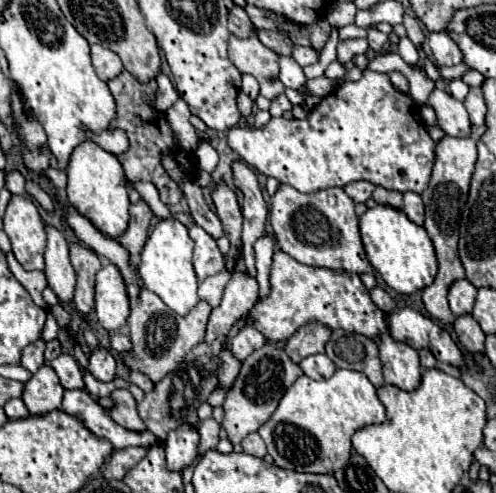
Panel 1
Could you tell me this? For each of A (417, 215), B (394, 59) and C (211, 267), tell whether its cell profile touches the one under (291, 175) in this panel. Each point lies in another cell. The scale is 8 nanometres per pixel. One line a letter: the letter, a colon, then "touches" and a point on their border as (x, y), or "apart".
A: touches (412, 191)
B: touches (377, 71)
C: apart

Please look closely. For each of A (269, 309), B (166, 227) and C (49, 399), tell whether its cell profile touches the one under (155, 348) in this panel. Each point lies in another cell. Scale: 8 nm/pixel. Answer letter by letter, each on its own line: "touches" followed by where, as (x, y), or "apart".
A: apart
B: touches (159, 296)
C: apart

